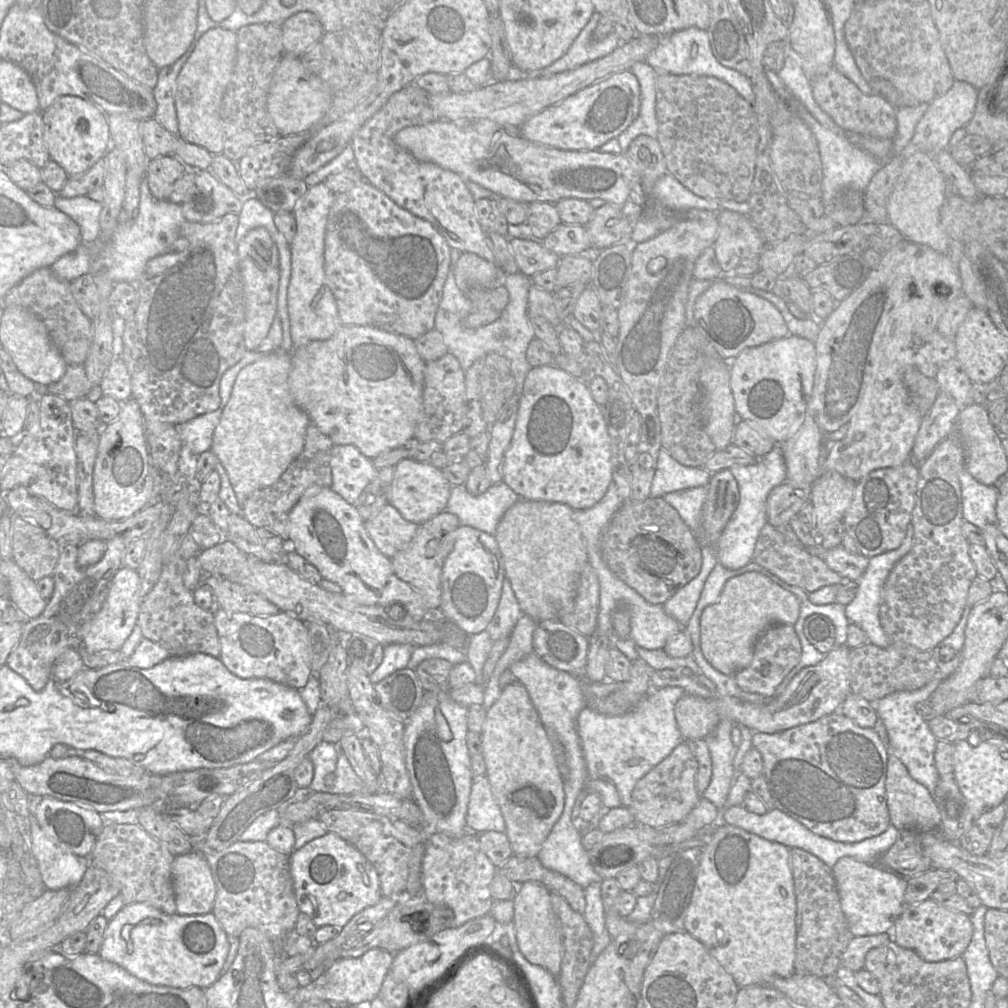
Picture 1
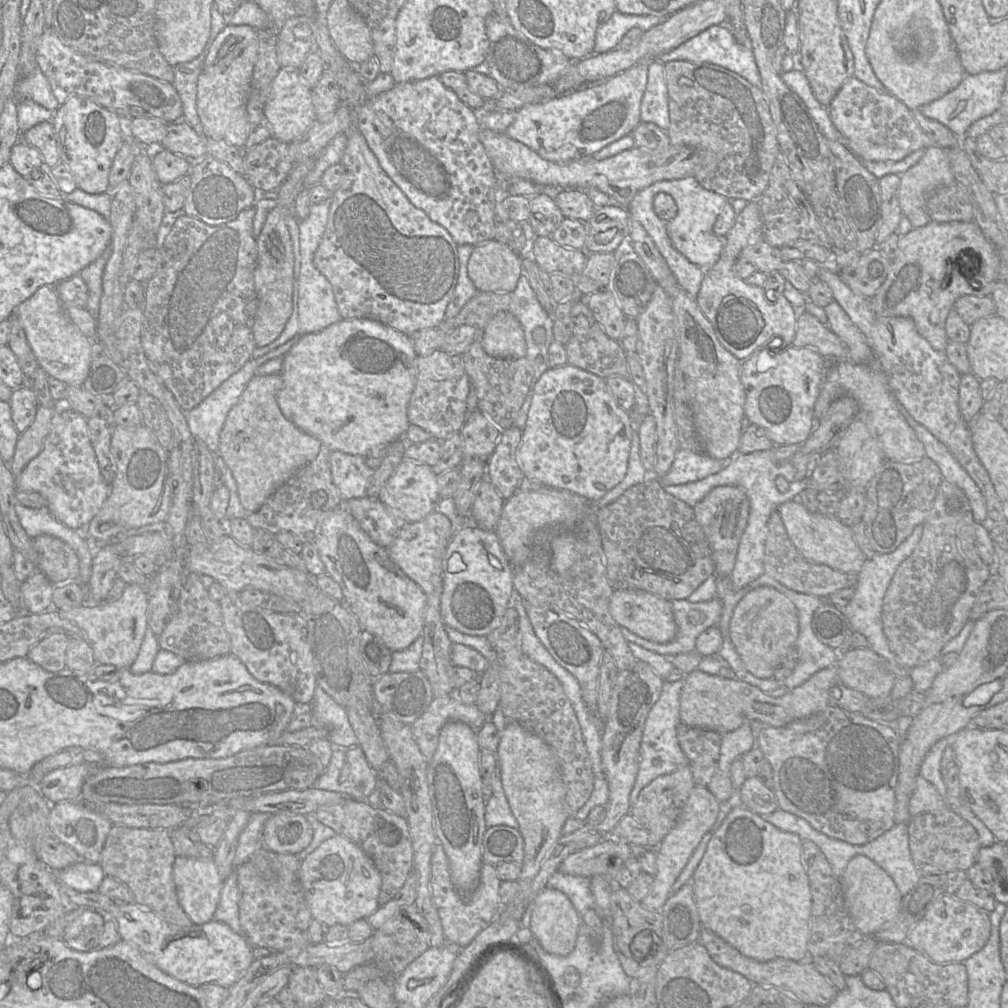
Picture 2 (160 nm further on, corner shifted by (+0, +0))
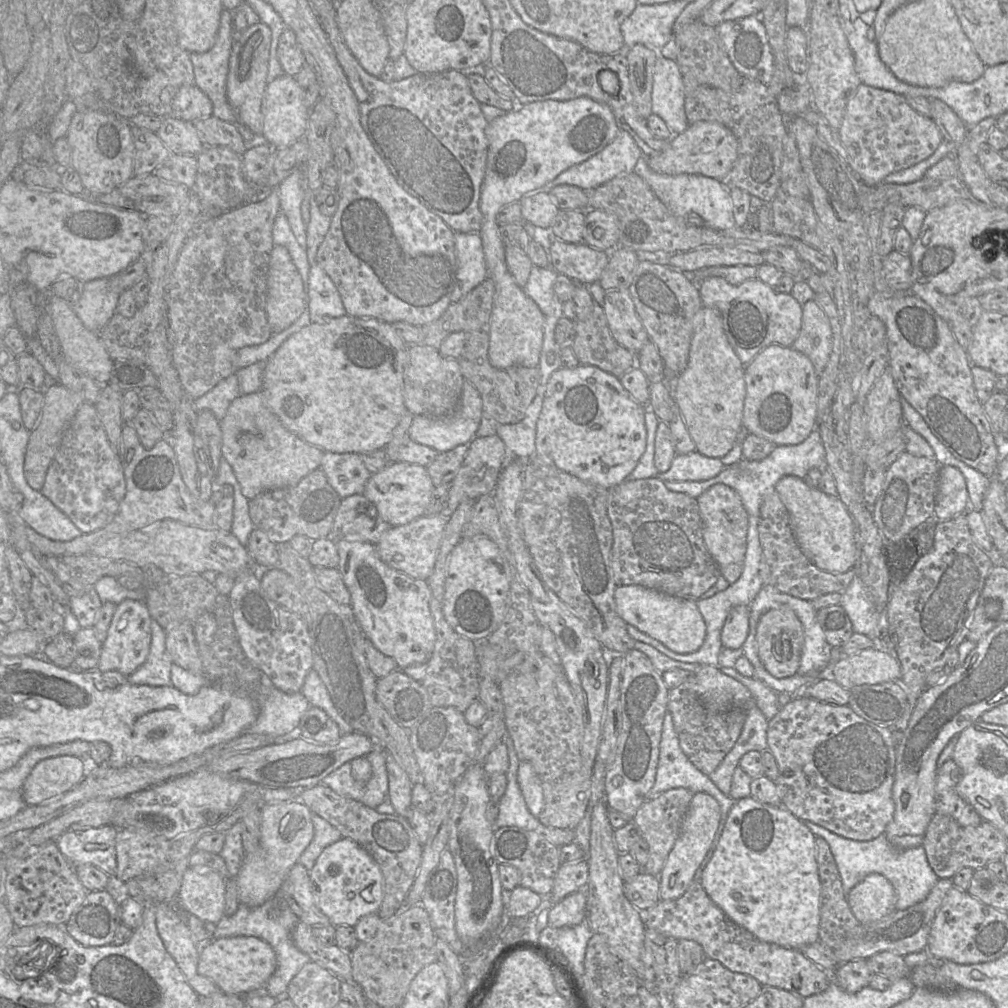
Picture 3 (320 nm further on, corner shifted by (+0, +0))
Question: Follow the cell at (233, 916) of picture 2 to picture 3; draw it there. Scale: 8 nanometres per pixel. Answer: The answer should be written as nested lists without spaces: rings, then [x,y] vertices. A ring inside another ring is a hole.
[[[279,889],[274,897],[257,908],[250,908],[240,903],[234,915],[225,915],[216,924],[213,939],[249,936],[267,942],[275,952],[277,965],[275,972],[265,985],[265,990],[268,995],[277,1000],[286,995],[290,981],[306,963],[310,962],[309,956],[301,952],[292,940],[292,932],[299,921],[299,918],[290,910],[284,899],[281,898]]]

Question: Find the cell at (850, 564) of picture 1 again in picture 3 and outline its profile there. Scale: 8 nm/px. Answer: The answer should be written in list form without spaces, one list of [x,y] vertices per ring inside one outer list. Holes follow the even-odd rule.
[[[783,476],[775,490],[785,505],[795,540],[803,554],[820,570],[845,573],[855,569],[859,560],[856,528],[846,506],[837,496],[825,494],[819,488],[810,488],[804,479]]]

